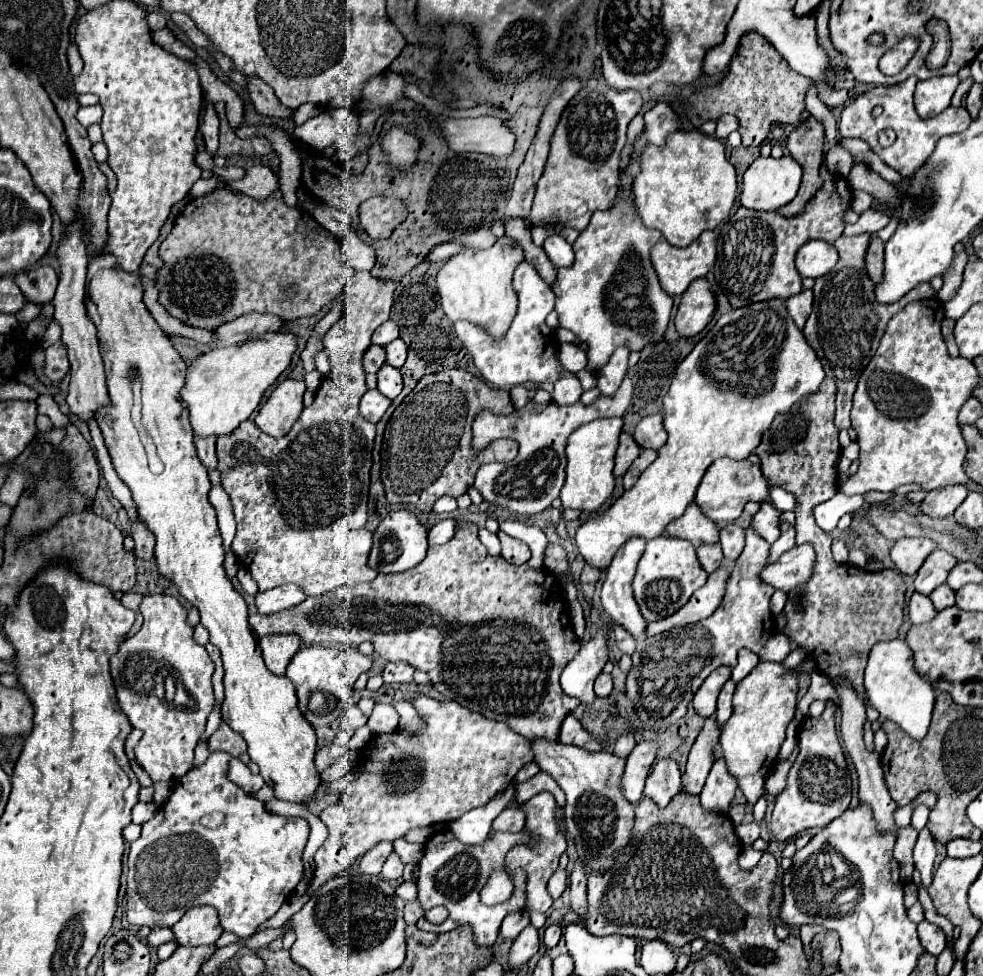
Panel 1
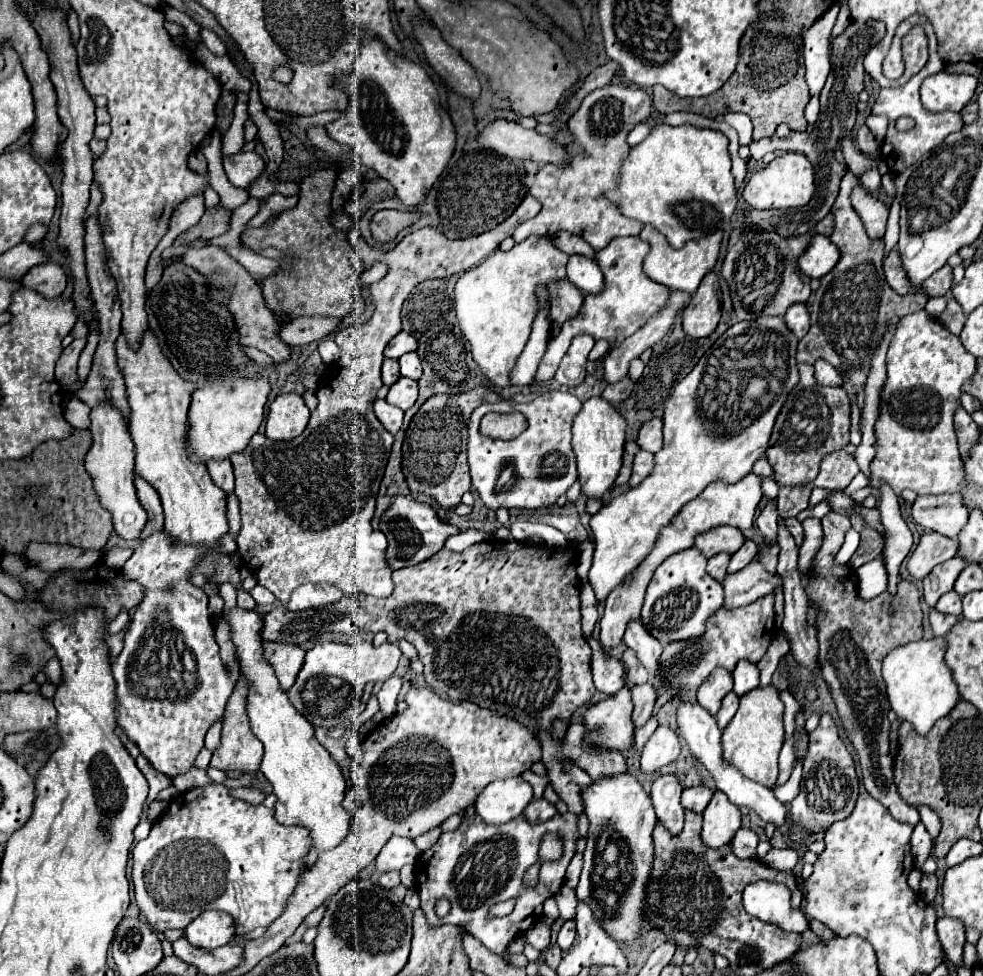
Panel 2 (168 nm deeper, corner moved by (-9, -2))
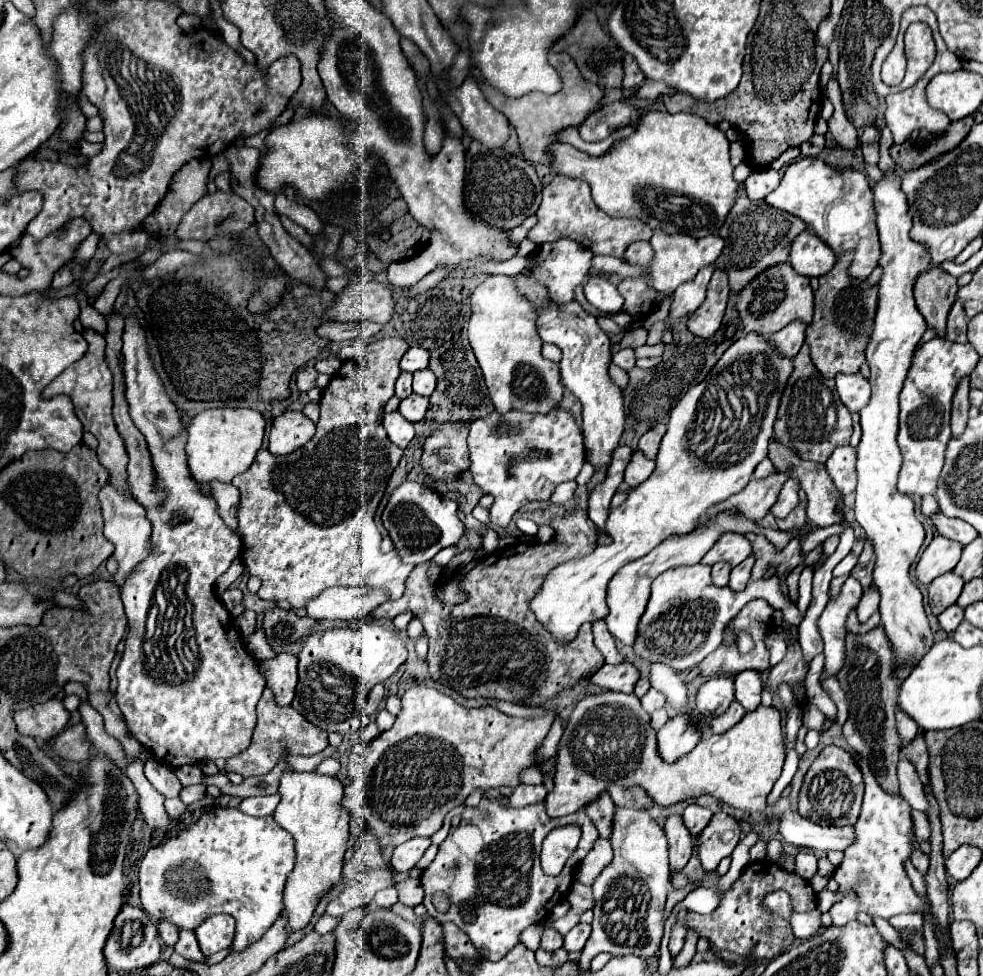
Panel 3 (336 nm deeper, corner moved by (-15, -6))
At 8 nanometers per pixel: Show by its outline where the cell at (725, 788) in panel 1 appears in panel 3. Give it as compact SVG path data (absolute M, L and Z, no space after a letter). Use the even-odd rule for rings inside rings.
M716 813L708 827L698 835L698 859L706 871L714 871L718 863L732 855L740 841L740 823L732 817Z

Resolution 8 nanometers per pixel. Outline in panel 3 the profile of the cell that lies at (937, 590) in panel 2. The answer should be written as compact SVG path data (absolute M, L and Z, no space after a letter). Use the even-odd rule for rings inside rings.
M944 573L930 583L930 607L934 615L940 615L946 607L954 605L960 597L964 581L956 573Z

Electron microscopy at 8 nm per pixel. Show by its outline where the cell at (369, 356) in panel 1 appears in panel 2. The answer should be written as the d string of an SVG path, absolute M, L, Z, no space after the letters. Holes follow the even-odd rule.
M384 359L384 363L382 363L382 383L390 387L398 377L400 377L398 361L394 361L394 359Z

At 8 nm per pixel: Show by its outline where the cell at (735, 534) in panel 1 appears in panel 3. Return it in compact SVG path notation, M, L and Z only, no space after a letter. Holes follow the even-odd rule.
M750 555L748 559L744 559L740 565L736 565L730 573L730 589L732 591L744 591L748 579L750 579L750 571L752 571L752 565L754 565L754 557Z

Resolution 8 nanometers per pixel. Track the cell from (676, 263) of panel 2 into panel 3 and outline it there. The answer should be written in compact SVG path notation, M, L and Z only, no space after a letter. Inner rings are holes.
M654 229L650 245L654 249L654 259L650 261L650 285L660 293L672 295L678 289L678 285L682 285L684 281L690 281L700 267L710 265L718 259L718 255L724 249L724 239L720 235L694 239L688 235L668 235L662 229Z

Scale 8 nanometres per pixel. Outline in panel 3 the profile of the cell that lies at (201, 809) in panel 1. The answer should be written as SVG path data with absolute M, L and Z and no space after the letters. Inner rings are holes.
M214 807L212 813L206 811L194 825L182 829L168 843L148 849L140 863L140 899L150 917L156 921L164 917L180 929L196 929L212 913L232 915L236 919L236 932L230 951L240 953L260 939L280 917L284 909L284 883L294 867L294 861L294 841L272 817L250 817L238 809Z

